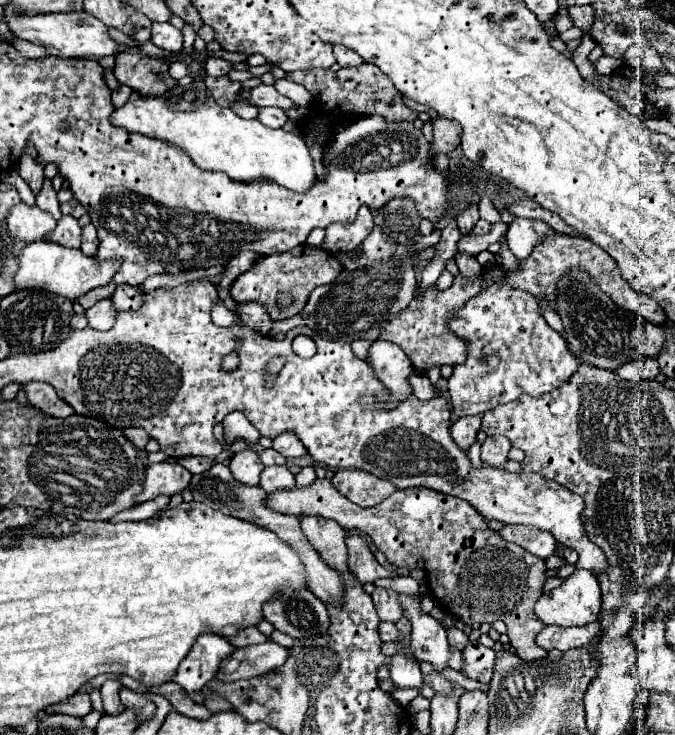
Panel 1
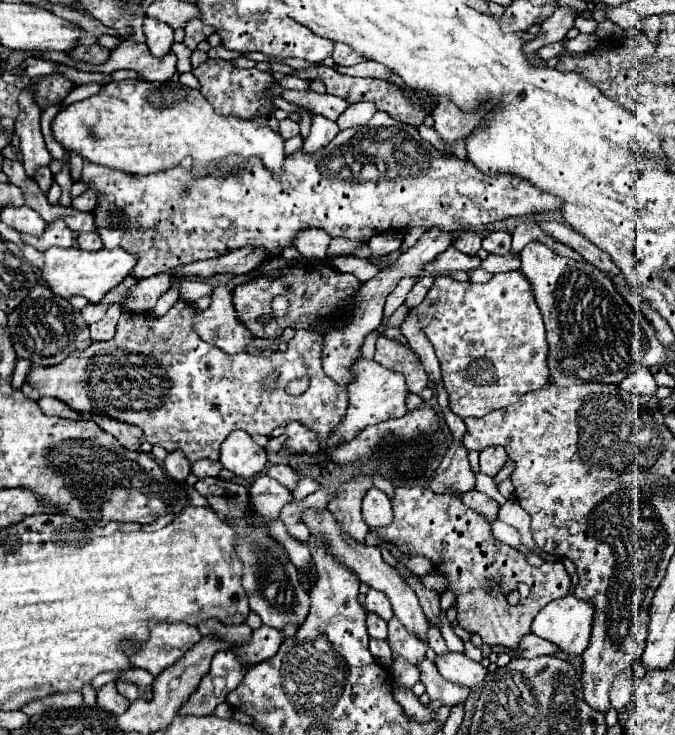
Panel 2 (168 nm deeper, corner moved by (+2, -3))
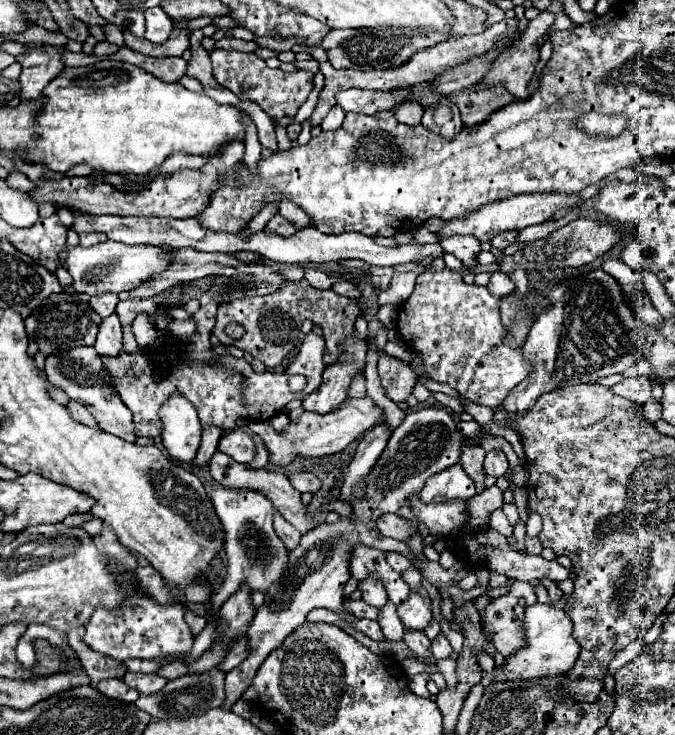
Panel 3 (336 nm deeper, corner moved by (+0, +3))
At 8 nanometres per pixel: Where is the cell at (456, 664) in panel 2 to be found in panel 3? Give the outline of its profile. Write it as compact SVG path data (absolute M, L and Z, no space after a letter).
M438 635L432 641L432 655L436 659L448 659L452 655L452 647L450 647L450 643L448 643L448 639L444 635Z

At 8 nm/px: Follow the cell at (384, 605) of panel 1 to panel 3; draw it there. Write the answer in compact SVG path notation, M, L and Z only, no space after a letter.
M364 579L360 581L358 589L362 591L362 599L368 603L368 605L374 605L378 609L382 609L386 603L388 603L388 595L386 595L386 589L384 585L378 581L378 579Z

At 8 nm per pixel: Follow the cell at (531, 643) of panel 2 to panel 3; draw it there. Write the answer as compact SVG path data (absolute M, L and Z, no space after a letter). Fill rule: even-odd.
M514 581L508 595L490 601L482 627L498 653L512 657L520 647L524 647L524 613L526 608L536 603L534 585L524 581ZM520 599L524 599L524 605L520 605Z

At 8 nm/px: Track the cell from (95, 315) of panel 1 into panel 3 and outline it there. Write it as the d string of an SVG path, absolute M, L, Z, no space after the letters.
M116 313L102 319L94 349L104 355L118 355L122 349L122 325Z

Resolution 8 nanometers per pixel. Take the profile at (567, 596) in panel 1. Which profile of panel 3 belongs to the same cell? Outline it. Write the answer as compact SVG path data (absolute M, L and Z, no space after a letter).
M536 603L526 609L524 629L526 629L526 645L514 657L508 657L504 667L496 669L494 681L550 677L566 673L574 667L580 655L580 643L572 637L572 619L564 613L564 609L554 607L550 603Z

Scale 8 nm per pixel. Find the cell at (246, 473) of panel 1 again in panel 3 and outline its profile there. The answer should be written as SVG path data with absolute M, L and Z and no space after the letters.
M242 429L224 433L220 439L220 445L218 445L218 451L230 455L238 463L250 463L256 457L256 445L254 445L252 437Z

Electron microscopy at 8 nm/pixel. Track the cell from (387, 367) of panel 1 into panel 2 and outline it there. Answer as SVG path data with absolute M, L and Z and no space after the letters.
M358 359L354 363L354 373L356 373L356 381L348 385L348 409L344 419L340 421L340 425L330 433L328 437L328 447L336 447L340 443L346 443L350 439L354 439L360 431L364 431L368 425L376 425L388 419L396 419L408 413L406 407L406 381L402 379L402 375L384 369L382 365L370 361L370 359Z

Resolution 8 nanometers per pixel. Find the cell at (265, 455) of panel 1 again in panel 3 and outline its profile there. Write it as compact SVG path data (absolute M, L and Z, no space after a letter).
M290 471L286 473L286 477L292 481L292 487L298 489L300 493L306 493L306 491L314 493L320 489L320 479L310 471Z

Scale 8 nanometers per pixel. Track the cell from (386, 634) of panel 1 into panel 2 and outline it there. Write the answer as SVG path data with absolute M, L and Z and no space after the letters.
M366 611L366 625L368 625L368 633L370 633L370 637L374 637L374 639L386 639L386 621L384 619L380 619L378 615L374 615L374 613L368 613Z

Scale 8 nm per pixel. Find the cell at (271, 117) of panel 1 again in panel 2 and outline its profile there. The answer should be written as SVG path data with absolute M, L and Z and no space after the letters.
M284 119L284 121L280 121L280 137L282 137L282 139L296 137L296 135L300 135L300 127L298 127L298 123L294 123L292 119Z

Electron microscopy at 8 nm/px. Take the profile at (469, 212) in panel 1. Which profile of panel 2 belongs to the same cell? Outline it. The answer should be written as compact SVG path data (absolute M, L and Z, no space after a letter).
M464 231L464 233L460 233L460 239L454 243L454 247L456 247L458 251L474 257L474 255L478 253L478 249L480 249L480 243L482 243L482 239L480 239L478 233L474 233L474 231Z

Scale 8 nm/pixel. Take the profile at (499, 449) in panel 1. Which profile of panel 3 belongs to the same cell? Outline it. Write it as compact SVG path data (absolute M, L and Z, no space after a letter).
M492 449L486 453L486 459L484 459L484 471L486 475L494 475L494 477L500 477L504 475L508 469L508 459L502 451L498 449Z

